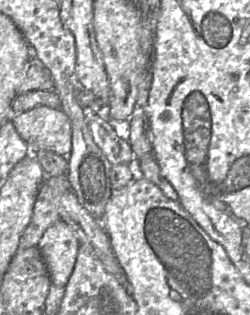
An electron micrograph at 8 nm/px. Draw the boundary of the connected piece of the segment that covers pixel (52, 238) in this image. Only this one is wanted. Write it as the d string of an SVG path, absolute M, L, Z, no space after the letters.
M58 220L45 231L38 248L52 284L66 286L74 269L79 245L71 228L62 220Z

